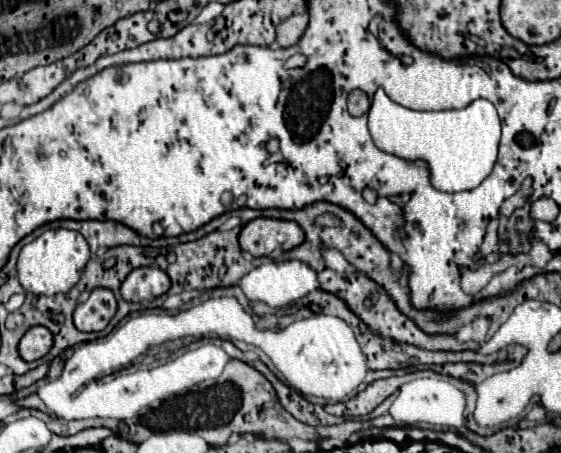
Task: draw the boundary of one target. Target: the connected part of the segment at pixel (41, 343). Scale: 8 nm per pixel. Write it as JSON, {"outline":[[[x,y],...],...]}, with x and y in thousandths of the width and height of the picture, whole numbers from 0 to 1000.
{"outline":[[[57,720],[36,751],[36,786],[46,795],[46,799],[57,799],[57,795],[68,795],[75,786],[82,786],[93,768],[93,733],[82,724],[82,720]]]}

